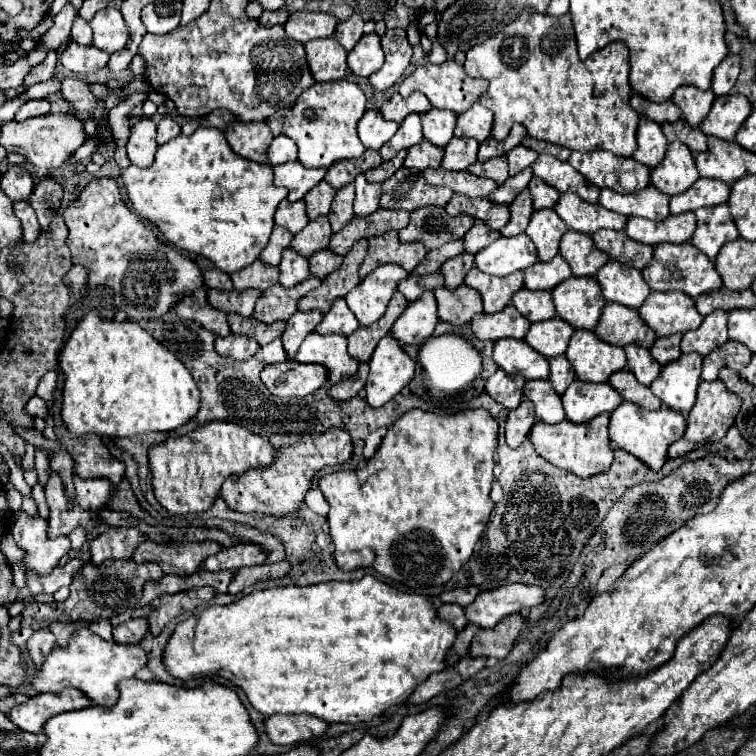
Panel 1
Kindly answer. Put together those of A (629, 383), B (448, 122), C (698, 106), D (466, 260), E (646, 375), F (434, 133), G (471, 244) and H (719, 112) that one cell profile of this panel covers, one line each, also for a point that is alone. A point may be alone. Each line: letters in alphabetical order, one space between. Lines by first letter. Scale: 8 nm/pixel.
A
B F
C
D
E
G
H

